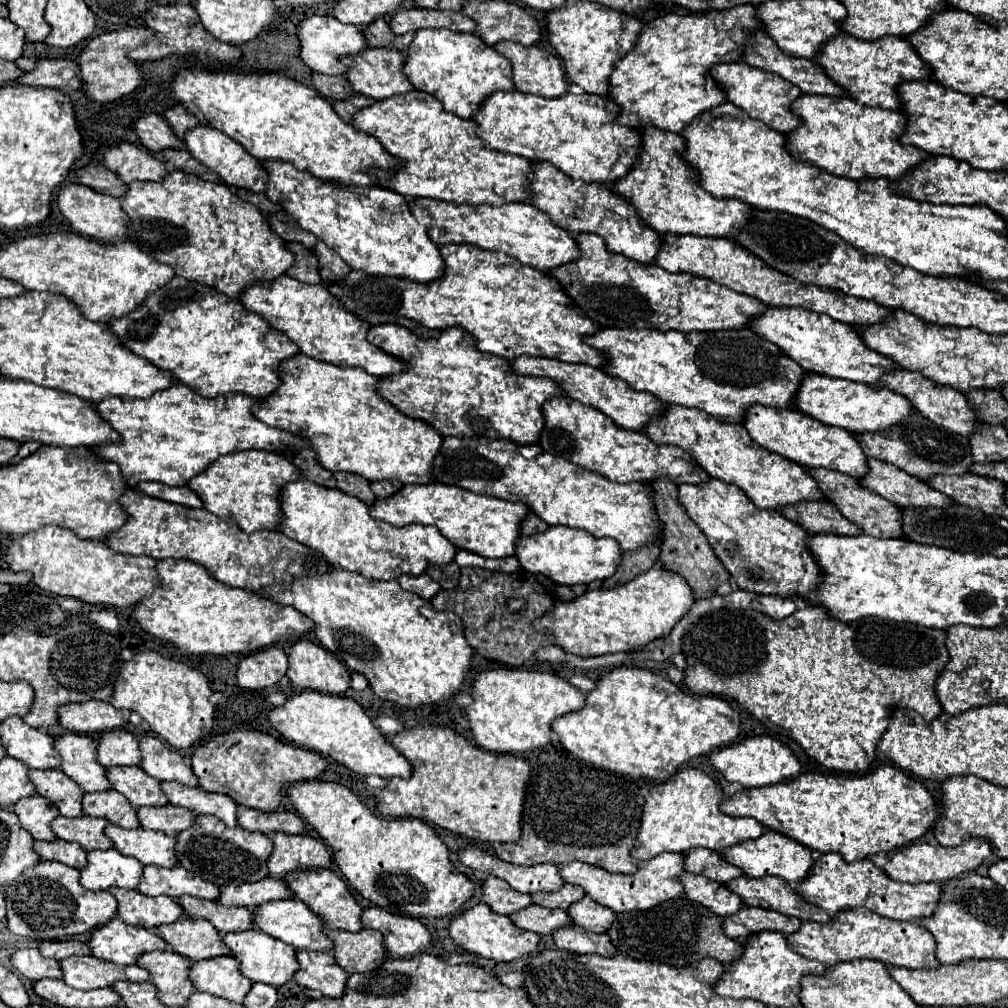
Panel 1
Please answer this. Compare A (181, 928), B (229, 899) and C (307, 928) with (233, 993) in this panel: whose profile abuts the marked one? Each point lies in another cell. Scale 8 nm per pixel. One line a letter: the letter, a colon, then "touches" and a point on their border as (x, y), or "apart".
A: touches (211, 957)
B: apart
C: apart

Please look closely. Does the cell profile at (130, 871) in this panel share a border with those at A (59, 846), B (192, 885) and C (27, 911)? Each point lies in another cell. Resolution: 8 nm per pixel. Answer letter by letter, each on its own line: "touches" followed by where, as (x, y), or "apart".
A: touches (86, 861)
B: touches (141, 877)
C: touches (86, 888)

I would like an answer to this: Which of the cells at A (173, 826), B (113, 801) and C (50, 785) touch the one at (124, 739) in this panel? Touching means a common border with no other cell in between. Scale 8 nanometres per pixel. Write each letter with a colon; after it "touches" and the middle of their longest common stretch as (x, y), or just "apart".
A: apart
B: apart
C: apart

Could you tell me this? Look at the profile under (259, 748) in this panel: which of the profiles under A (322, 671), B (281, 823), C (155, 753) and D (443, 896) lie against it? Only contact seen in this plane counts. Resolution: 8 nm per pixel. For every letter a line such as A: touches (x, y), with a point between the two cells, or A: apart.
A: apart
B: touches (258, 809)
C: touches (193, 771)
D: touches (299, 781)

